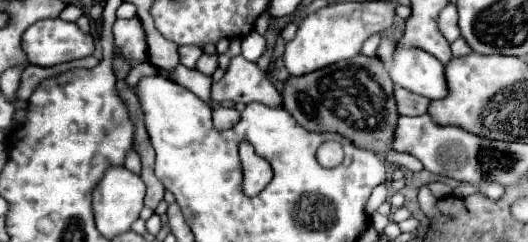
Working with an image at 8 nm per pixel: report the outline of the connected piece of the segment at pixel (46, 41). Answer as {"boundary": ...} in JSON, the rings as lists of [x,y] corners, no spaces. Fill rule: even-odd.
{"boundary":[[[63,19],[37,21],[23,33],[23,49],[31,65],[53,67],[93,53],[93,37]]]}

